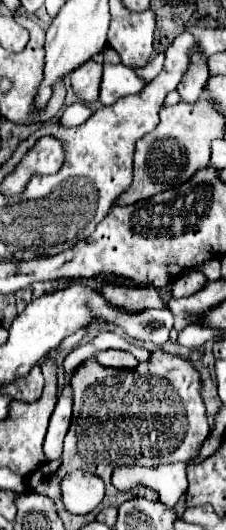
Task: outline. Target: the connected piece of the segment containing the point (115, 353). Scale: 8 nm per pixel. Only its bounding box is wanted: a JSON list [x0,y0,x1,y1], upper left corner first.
[97,349,137,369]

